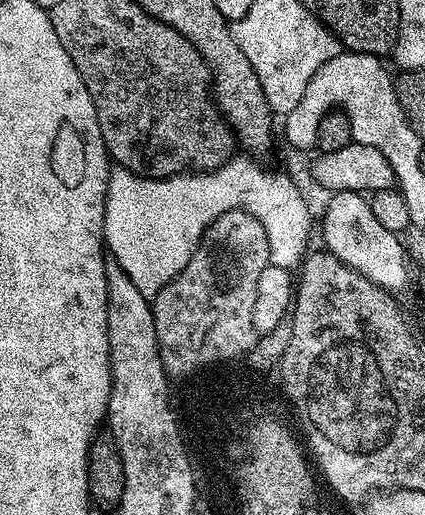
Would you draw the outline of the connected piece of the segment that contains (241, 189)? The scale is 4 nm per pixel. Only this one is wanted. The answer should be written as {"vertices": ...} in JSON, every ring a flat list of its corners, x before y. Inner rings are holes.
{"vertices":[[233,156,223,166,211,172,185,172,172,174,169,178,146,178,143,174,131,174,129,170,116,168,108,175,108,239,113,250,125,266,126,276,134,280,134,288,142,292,149,300,166,285,190,260,201,238,218,216,231,210,250,212,266,228,266,240,270,244,269,263,278,268,295,271,309,253,308,237,312,234,312,214,308,211,308,202,300,195,300,190,284,174,271,174,259,166,252,156,240,158]]}

